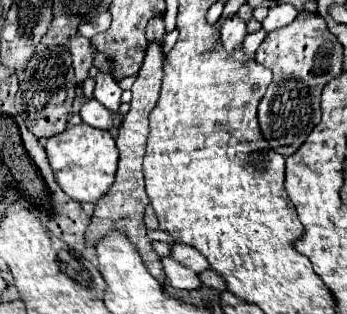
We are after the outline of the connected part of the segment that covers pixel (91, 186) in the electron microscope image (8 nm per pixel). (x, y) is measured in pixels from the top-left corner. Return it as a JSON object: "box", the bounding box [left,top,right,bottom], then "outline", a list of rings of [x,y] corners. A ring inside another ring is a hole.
{"box":[46,123,118,203],"outline":[[[86,123],[66,127],[62,133],[48,139],[46,155],[58,185],[68,197],[72,197],[78,203],[86,203],[86,201],[96,203],[106,193],[106,189],[110,189],[110,185],[114,183],[118,147],[108,131],[94,129]]]}

